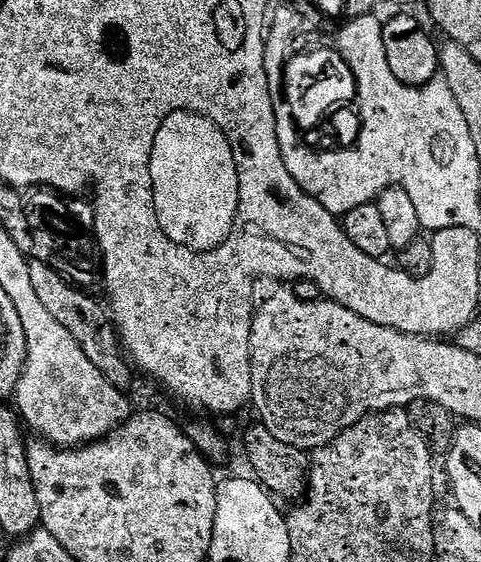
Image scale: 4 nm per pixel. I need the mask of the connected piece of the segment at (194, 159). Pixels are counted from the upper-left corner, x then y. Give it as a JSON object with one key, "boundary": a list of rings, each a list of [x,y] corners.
{"boundary":[[[176,111],[164,119],[152,146],[151,180],[156,217],[171,238],[209,248],[236,227],[241,187],[234,151],[226,135],[206,116]]]}

